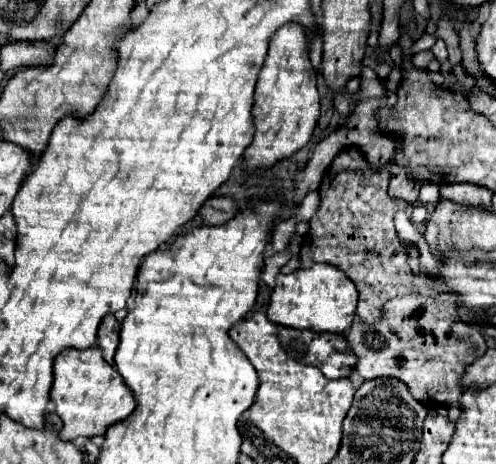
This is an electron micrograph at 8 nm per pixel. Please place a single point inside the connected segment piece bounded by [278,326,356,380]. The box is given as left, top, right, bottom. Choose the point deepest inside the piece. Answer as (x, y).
(331, 354)

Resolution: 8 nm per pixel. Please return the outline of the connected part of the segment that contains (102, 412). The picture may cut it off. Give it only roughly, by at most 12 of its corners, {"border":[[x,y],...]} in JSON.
{"border":[[98,348],[56,356],[62,440],[102,436],[136,408]]}

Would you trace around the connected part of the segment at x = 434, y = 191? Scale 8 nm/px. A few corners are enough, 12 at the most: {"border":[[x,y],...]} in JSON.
{"border":[[422,184],[420,204],[430,204],[440,200],[438,186]]}

